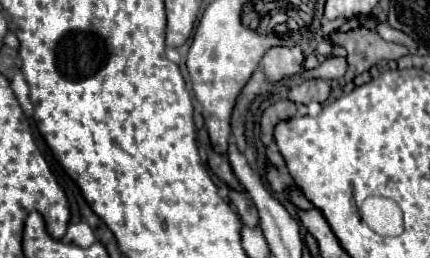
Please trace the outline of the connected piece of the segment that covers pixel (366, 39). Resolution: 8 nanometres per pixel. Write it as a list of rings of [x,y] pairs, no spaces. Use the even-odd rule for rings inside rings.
[[[374,16],[370,22],[372,24],[368,28],[362,26],[362,22],[360,22],[360,26],[354,26],[354,28],[342,26],[340,32],[334,32],[334,36],[336,36],[334,44],[340,44],[348,50],[346,80],[352,80],[354,76],[370,70],[372,66],[378,66],[382,60],[398,60],[408,54],[406,46],[386,42],[378,36]],[[342,30],[348,30],[348,34]]]

